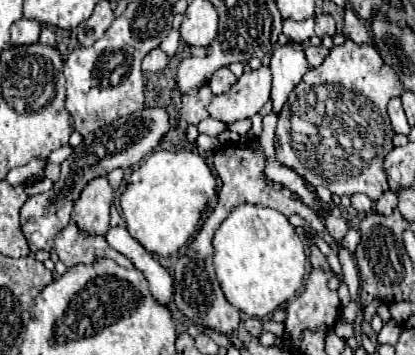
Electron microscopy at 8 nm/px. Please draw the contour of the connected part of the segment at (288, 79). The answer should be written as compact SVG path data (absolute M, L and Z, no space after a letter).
M289 41L287 45L275 49L269 69L273 75L273 89L271 89L273 113L279 113L289 93L295 89L301 77L311 69L305 57L305 45L297 41Z

